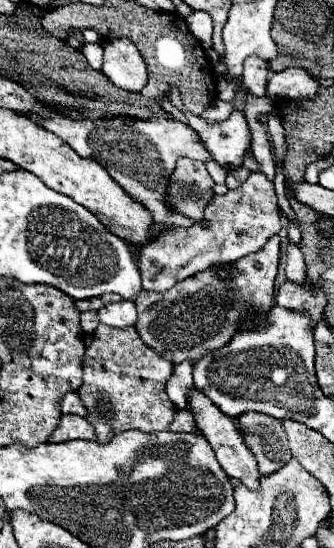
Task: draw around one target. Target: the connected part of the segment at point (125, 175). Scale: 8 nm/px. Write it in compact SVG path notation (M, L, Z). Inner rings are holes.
M53 110L53 118L49 118L49 122L41 122L41 118L33 120L45 126L49 132L61 136L79 156L97 160L125 192L129 192L151 212L157 224L167 224L167 228L193 224L191 218L179 214L177 210L171 210L167 204L167 184L175 170L177 158L187 156L199 162L211 160L191 126L171 118L151 118L149 122L129 122L127 118L73 122L57 110Z

